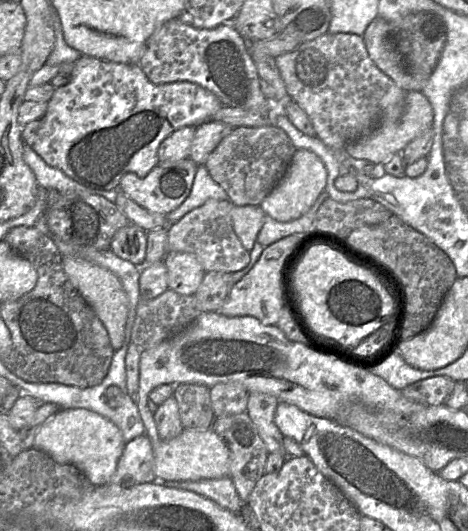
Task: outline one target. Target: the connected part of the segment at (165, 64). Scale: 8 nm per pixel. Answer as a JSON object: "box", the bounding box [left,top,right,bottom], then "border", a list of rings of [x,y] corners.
{"box":[138,18,269,112],"border":[[[178,18],[171,19],[149,37],[138,64],[156,85],[188,81],[211,91],[224,107],[254,112],[267,112],[269,109],[269,100],[261,92],[260,78],[248,42],[232,23],[205,29],[187,25]]]}

